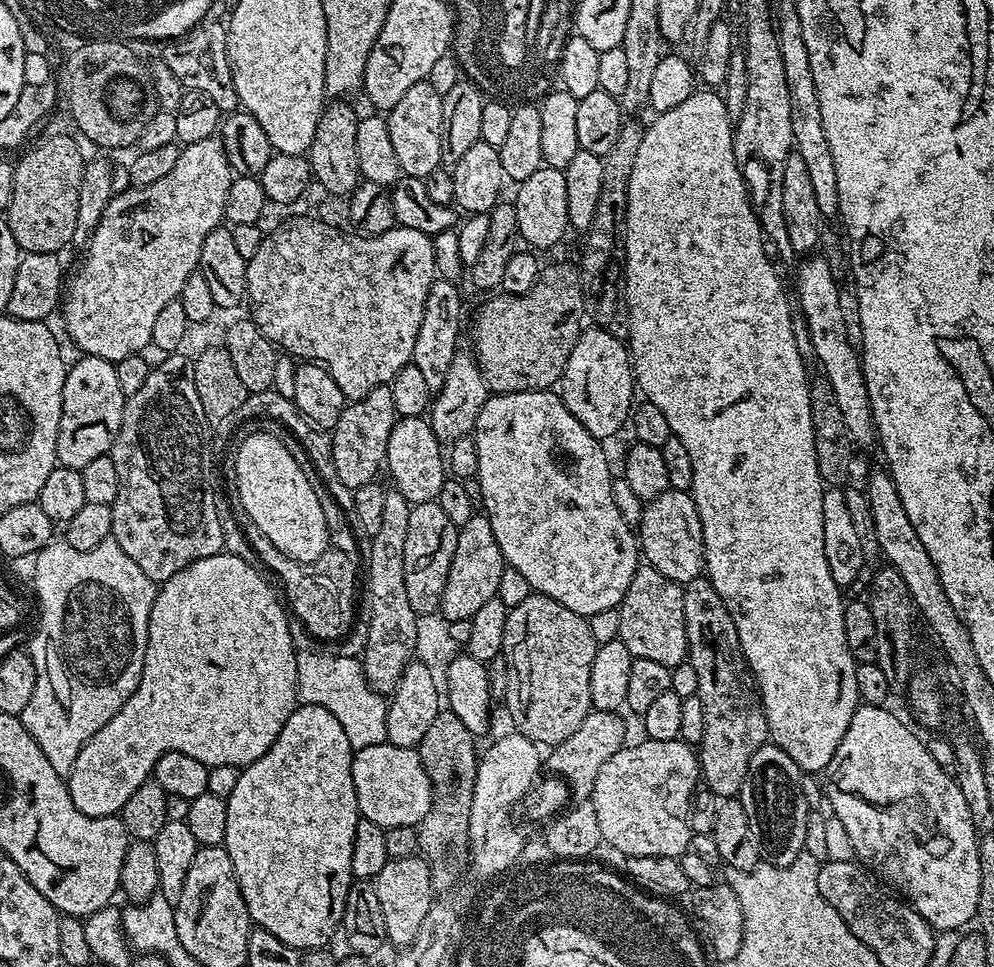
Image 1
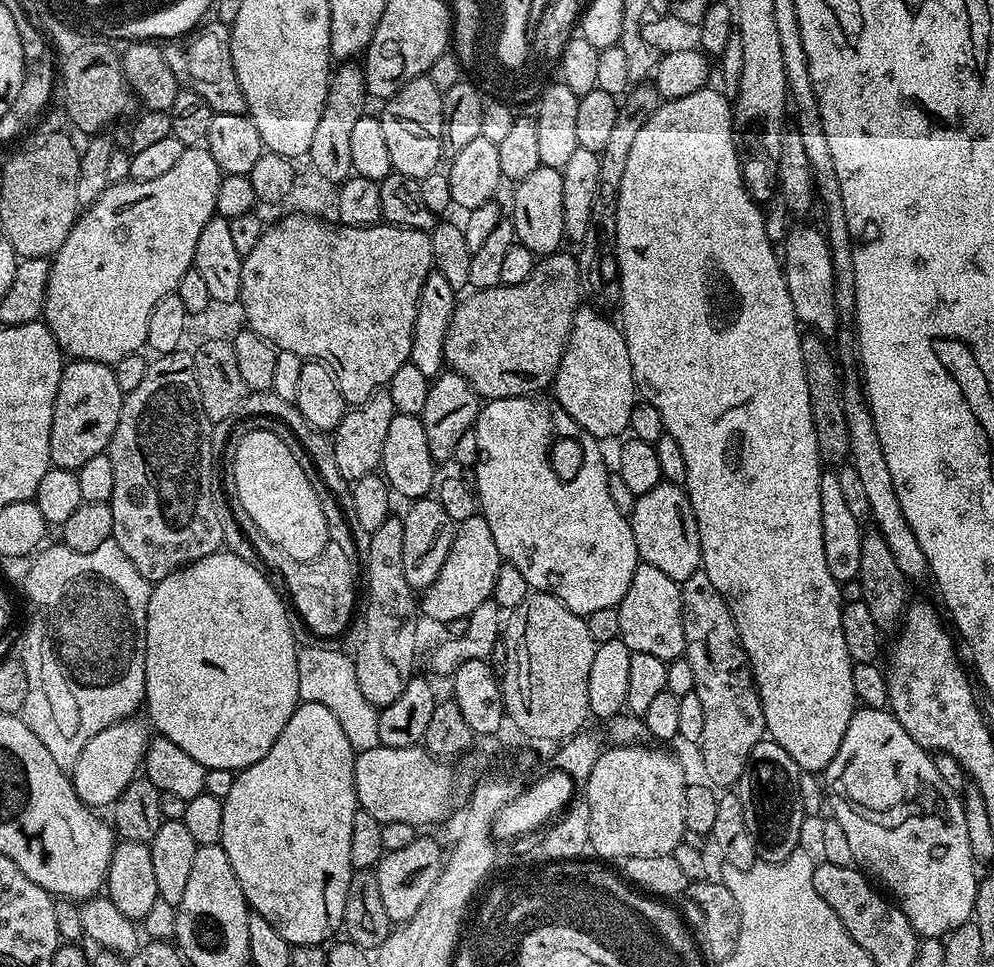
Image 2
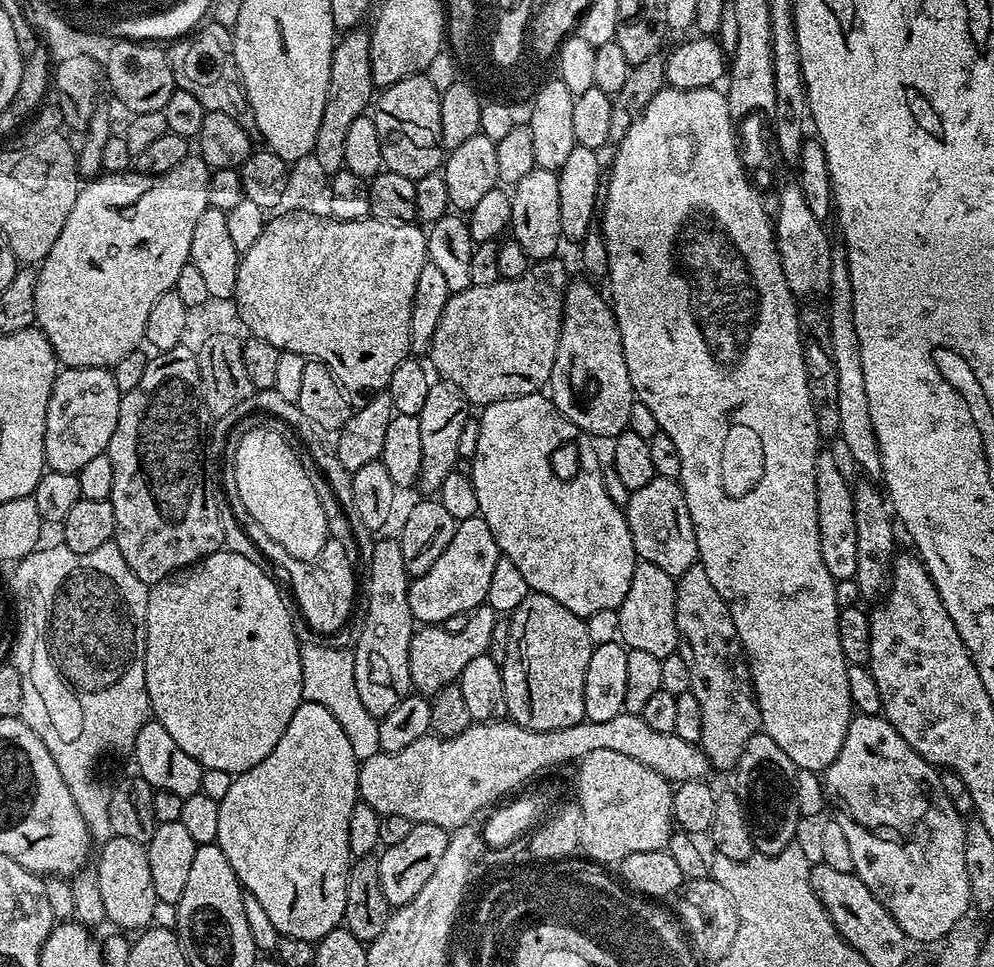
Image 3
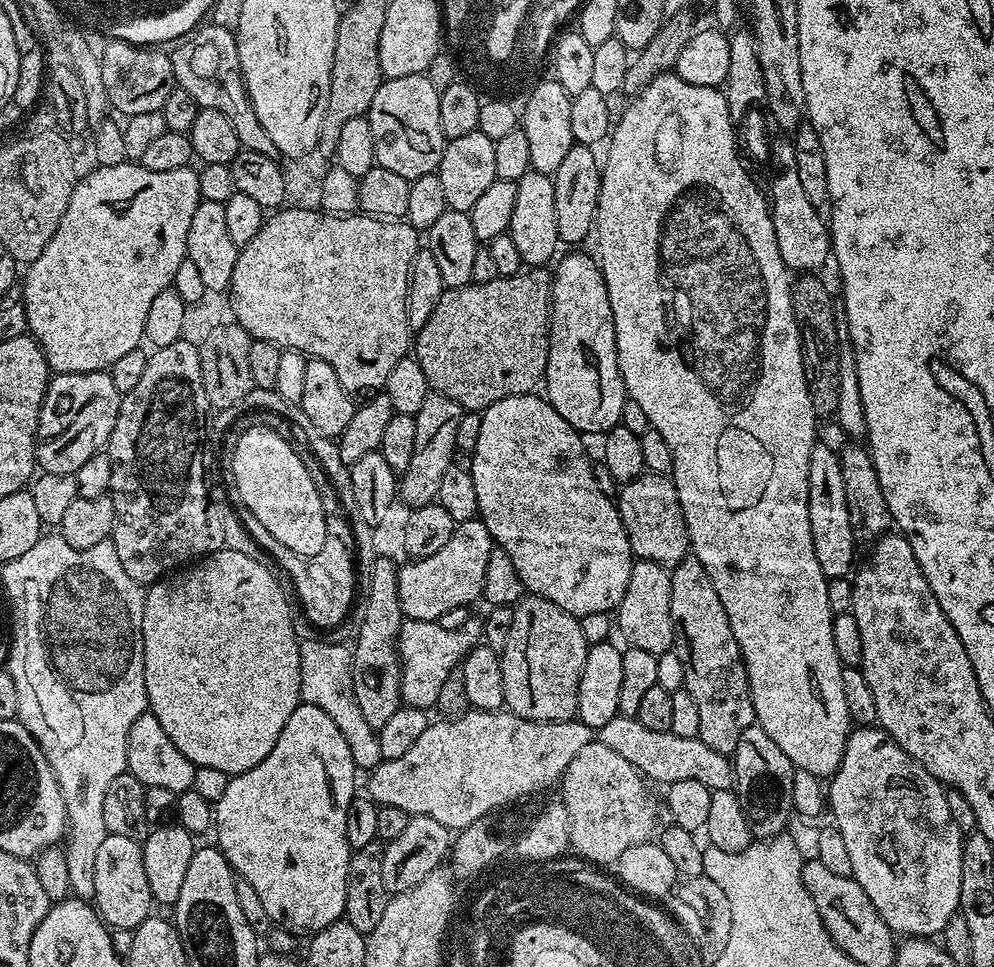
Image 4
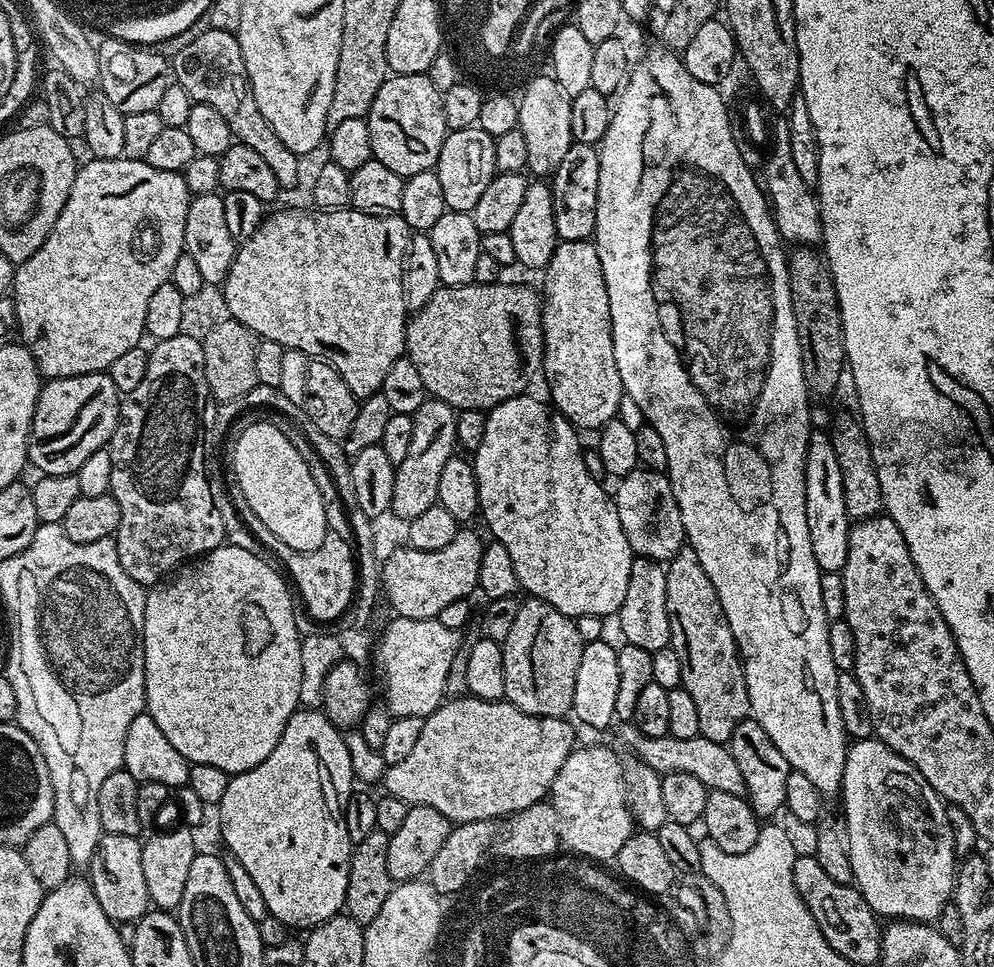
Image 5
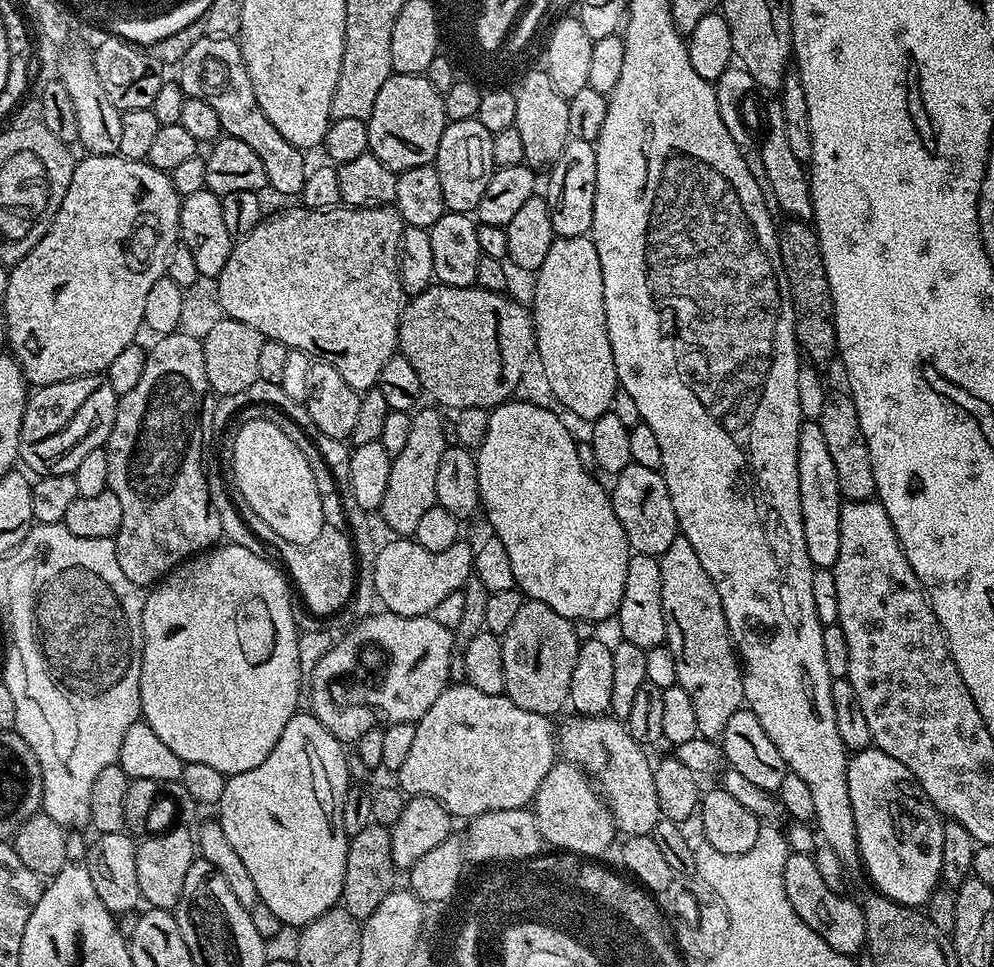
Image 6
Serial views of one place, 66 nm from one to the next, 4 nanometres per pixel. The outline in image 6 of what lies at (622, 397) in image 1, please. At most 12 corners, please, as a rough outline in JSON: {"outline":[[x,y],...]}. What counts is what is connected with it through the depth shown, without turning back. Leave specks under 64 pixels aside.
{"outline":[[591,235],[534,273],[535,355],[552,399],[596,420],[618,391]]}

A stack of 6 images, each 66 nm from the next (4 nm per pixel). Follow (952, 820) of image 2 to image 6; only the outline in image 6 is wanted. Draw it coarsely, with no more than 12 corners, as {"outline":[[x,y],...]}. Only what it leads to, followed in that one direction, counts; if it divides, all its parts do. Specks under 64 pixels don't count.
{"outline":[[875,746],[849,759],[860,864],[908,908],[941,883],[945,817]]}

